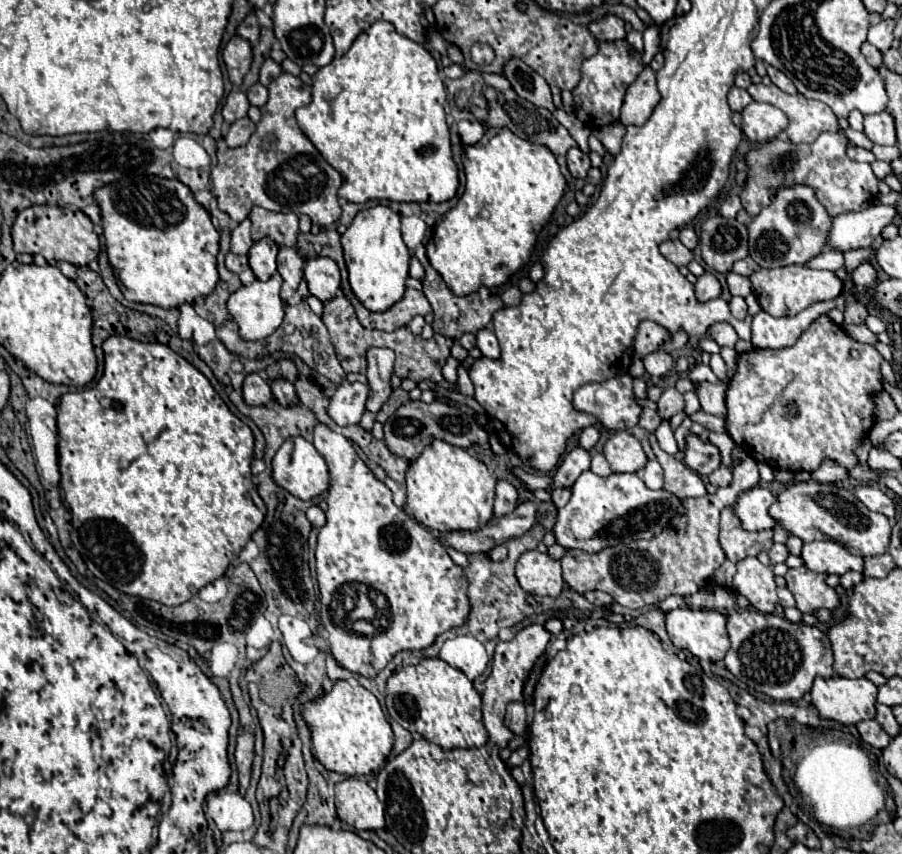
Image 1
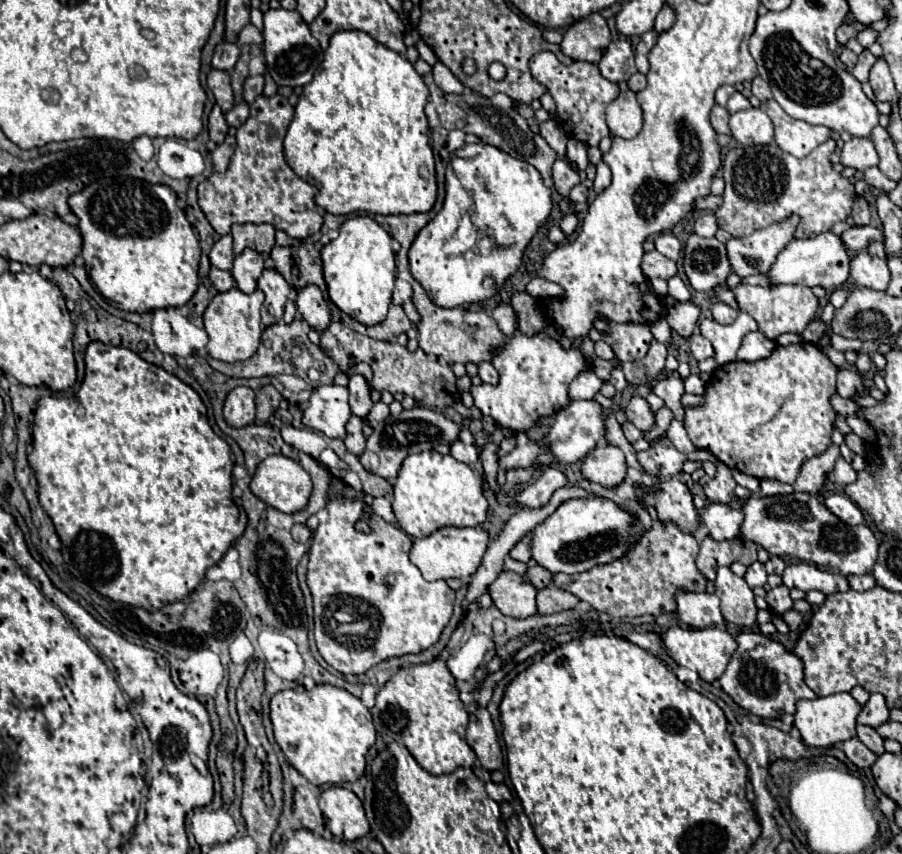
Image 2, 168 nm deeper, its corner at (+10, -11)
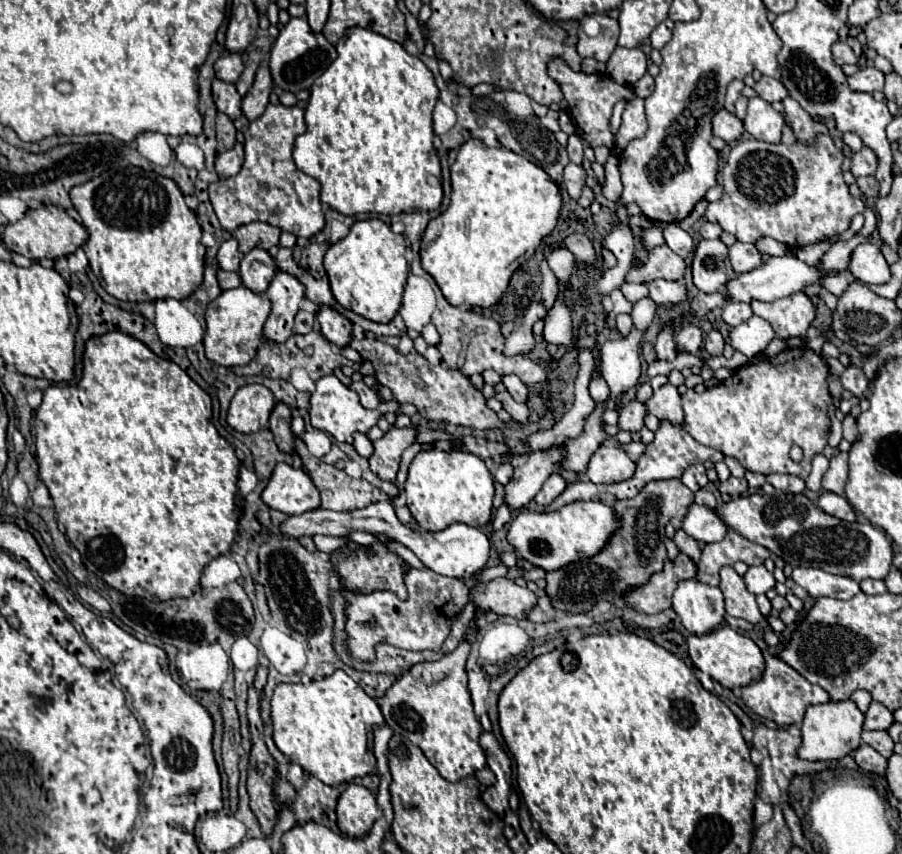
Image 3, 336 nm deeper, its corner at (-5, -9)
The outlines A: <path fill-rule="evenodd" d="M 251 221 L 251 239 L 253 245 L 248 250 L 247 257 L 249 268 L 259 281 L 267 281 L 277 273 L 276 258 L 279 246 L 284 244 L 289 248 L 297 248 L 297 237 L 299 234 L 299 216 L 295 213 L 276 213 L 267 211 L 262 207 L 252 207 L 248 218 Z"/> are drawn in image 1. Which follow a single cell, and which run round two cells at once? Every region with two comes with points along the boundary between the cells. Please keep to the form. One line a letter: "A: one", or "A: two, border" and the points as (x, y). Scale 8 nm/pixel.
A: two, border (253, 242), (267, 236), (278, 246)

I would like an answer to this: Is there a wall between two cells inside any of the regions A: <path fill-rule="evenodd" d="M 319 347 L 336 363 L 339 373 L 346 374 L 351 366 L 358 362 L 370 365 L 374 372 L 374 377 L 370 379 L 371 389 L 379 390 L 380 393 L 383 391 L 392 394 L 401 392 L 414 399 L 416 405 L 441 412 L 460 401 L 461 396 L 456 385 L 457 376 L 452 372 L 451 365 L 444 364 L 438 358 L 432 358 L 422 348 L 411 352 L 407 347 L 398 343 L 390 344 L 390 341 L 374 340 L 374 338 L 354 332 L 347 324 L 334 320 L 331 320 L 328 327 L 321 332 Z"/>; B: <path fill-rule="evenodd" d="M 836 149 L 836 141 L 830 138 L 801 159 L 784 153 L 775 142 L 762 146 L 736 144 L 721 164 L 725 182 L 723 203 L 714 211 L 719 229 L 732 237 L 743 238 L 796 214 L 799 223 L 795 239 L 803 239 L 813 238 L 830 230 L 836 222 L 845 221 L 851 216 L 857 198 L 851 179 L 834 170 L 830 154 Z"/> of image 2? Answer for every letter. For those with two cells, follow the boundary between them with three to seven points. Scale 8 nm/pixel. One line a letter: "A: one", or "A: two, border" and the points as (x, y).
A: one
B: one

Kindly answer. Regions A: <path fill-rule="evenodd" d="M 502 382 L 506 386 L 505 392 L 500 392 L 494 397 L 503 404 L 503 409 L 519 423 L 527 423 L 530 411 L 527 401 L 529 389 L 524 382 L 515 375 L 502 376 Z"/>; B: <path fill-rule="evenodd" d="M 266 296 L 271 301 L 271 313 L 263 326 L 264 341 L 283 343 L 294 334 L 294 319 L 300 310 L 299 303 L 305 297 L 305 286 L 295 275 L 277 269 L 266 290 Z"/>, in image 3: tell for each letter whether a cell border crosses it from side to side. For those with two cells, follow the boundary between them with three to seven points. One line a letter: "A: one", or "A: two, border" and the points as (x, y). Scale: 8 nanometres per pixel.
A: two, border (505, 391), (516, 401), (525, 403)
B: one

